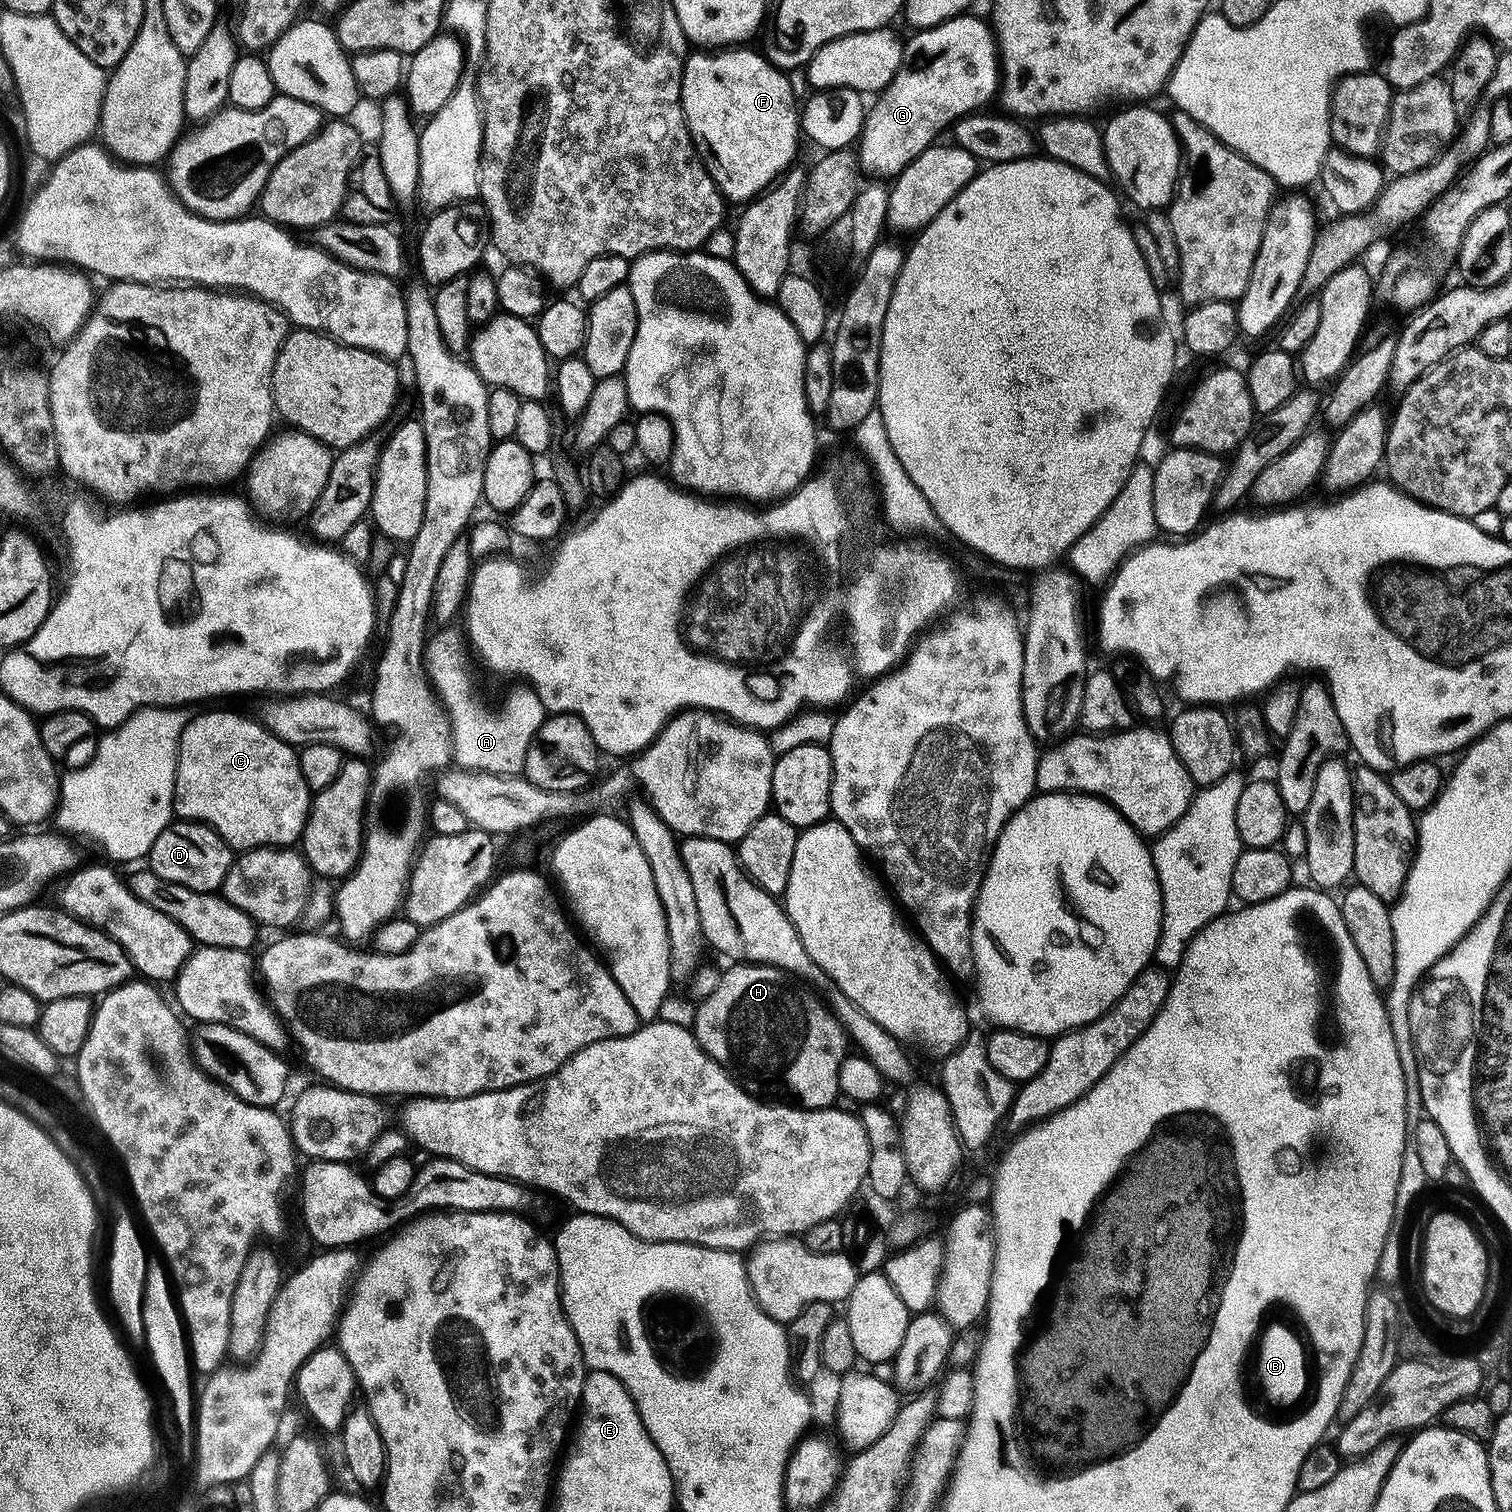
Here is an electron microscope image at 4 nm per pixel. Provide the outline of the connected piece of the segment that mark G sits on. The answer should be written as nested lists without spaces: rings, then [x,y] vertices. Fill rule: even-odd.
[[[972,14],[959,16],[940,27],[923,29],[904,49],[903,66],[895,80],[879,97],[877,106],[864,121],[864,132],[858,141],[859,165],[868,178],[895,178],[910,167],[928,148],[933,147],[940,133],[951,129],[959,120],[983,111],[1002,86],[1002,61],[993,27]]]

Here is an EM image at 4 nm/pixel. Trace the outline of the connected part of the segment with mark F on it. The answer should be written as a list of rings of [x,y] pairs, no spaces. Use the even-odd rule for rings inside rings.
[[[736,46],[719,52],[700,50],[691,53],[684,66],[682,88],[683,113],[686,114],[687,126],[692,141],[694,141],[696,149],[698,149],[700,156],[708,167],[708,171],[719,186],[720,192],[723,193],[725,199],[729,203],[734,202],[740,204],[740,206],[753,202],[762,196],[764,192],[769,191],[785,175],[785,172],[789,171],[797,163],[795,160],[798,156],[800,140],[802,141],[800,104],[796,102],[796,92],[789,80],[791,77],[785,71],[781,71],[771,64],[763,53],[759,51],[756,53],[750,49],[746,46]]]

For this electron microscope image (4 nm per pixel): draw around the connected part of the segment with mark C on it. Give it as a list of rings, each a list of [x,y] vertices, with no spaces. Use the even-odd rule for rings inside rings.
[[[208,712],[197,720],[189,719],[182,734],[176,775],[176,816],[181,821],[207,824],[233,850],[284,850],[301,843],[313,799],[310,786],[302,778],[297,749],[280,741],[263,723],[255,724],[236,712]]]

